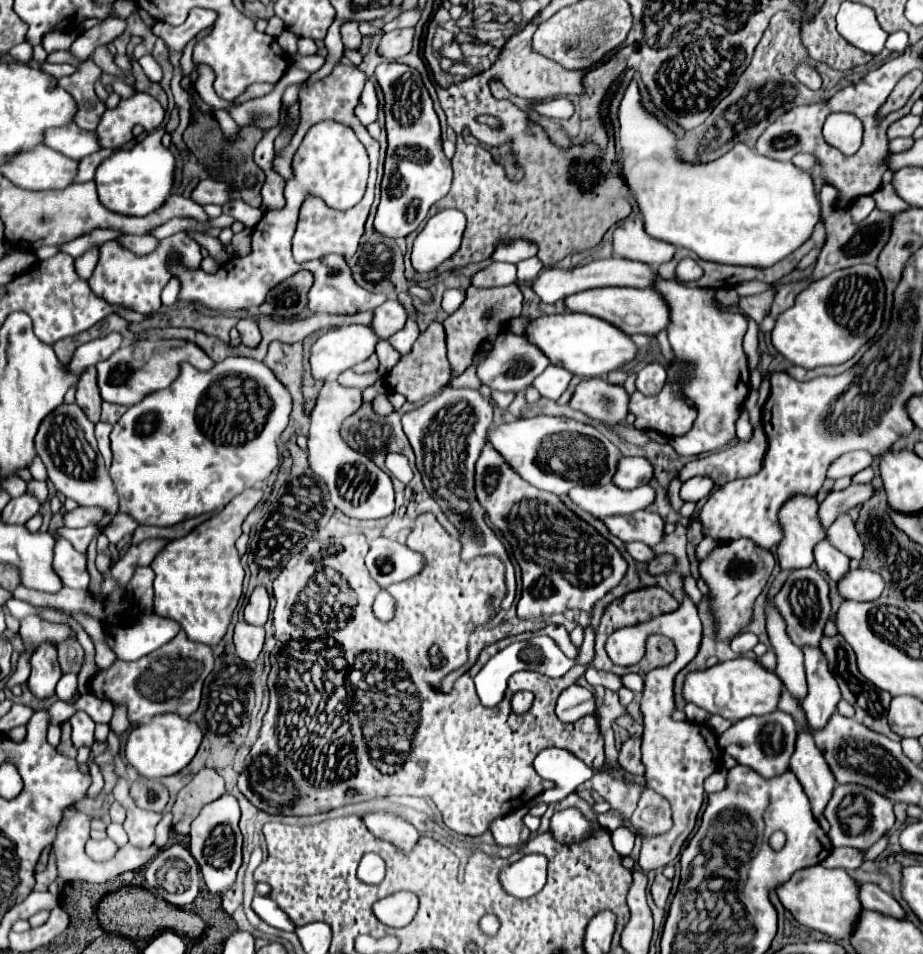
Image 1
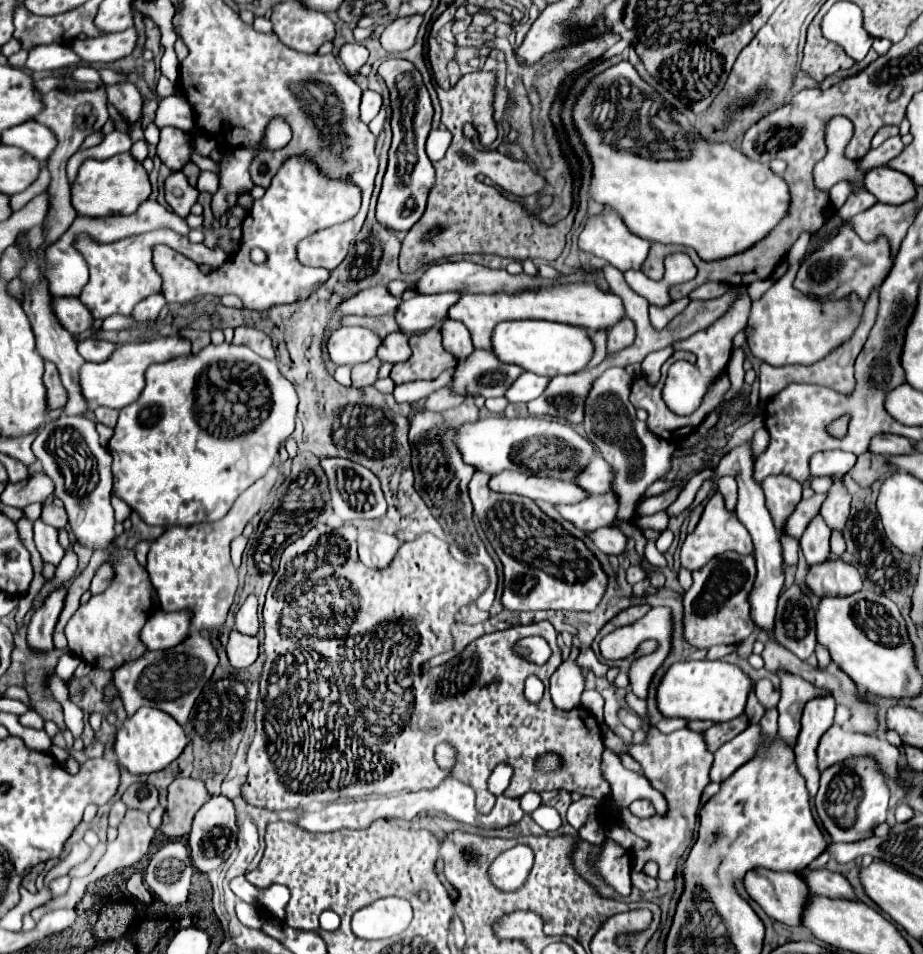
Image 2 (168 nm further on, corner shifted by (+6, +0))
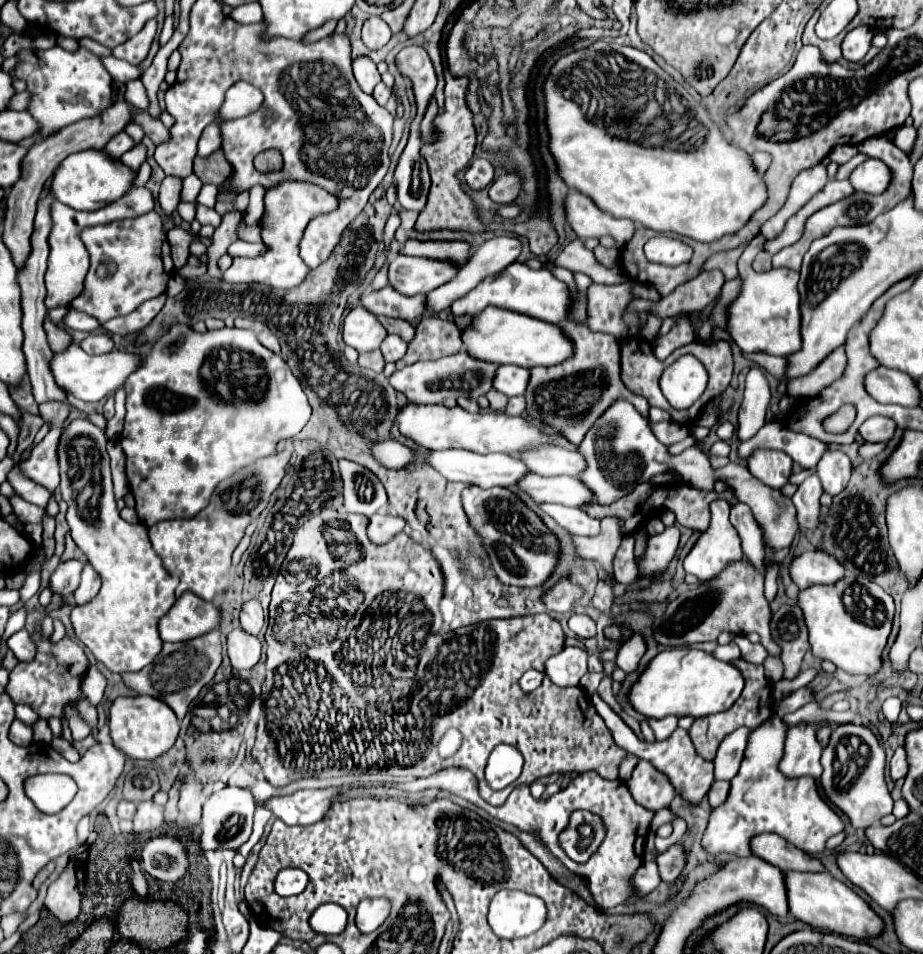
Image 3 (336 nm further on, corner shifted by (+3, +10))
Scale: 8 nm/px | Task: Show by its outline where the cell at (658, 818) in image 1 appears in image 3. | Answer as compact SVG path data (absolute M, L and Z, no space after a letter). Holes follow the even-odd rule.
M645 760L637 762L633 776L627 780L627 786L635 802L647 810L669 808L671 800L675 798L675 788L671 786L669 778Z

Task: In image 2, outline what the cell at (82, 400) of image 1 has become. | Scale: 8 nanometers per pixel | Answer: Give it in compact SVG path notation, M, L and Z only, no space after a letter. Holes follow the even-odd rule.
M30 256L28 266L20 272L20 278L24 278L32 286L32 292L28 292L28 296L24 298L22 308L24 308L26 316L30 318L30 324L32 324L34 336L36 336L36 348L38 348L38 352L40 352L40 356L44 360L52 360L58 366L62 384L64 384L64 388L68 392L68 402L66 402L64 412L66 414L78 414L78 416L82 416L82 414L86 414L90 410L88 402L84 400L84 396L80 392L80 378L78 378L80 376L80 368L84 364L84 358L76 352L76 340L74 340L74 336L66 328L62 328L58 324L58 320L56 320L56 316L54 316L54 312L50 308L50 298L48 298L48 292L46 292L46 282L40 278L40 262L34 256Z

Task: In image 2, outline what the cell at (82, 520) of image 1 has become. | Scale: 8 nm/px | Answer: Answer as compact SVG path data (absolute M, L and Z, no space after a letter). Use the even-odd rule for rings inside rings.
M54 504L44 506L42 508L42 516L40 516L46 524L54 526L54 528L66 528L68 526L68 514L64 508L56 508Z

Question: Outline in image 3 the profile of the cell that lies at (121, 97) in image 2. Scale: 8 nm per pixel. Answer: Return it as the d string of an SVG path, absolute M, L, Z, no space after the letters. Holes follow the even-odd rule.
M135 108L133 112L135 112L135 122L143 126L145 134L153 140L155 146L159 146L159 144L163 144L163 142L169 140L169 130L163 126L163 122L153 120L153 118L147 114L147 110L139 110L139 108Z

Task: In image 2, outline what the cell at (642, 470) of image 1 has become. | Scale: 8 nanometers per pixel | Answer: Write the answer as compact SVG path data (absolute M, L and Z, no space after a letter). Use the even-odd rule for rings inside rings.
M596 454L588 464L588 468L576 478L576 484L580 484L590 494L612 492L612 478L614 478L612 466L604 462L600 454Z

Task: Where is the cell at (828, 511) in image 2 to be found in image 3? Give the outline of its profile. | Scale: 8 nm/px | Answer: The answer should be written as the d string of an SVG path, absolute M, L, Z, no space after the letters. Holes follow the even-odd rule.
M827 450L827 454L823 454L823 458L819 460L815 472L819 474L821 478L821 484L823 484L823 490L829 492L831 496L839 494L839 490L843 490L851 478L851 462L847 458L845 452L841 450Z

